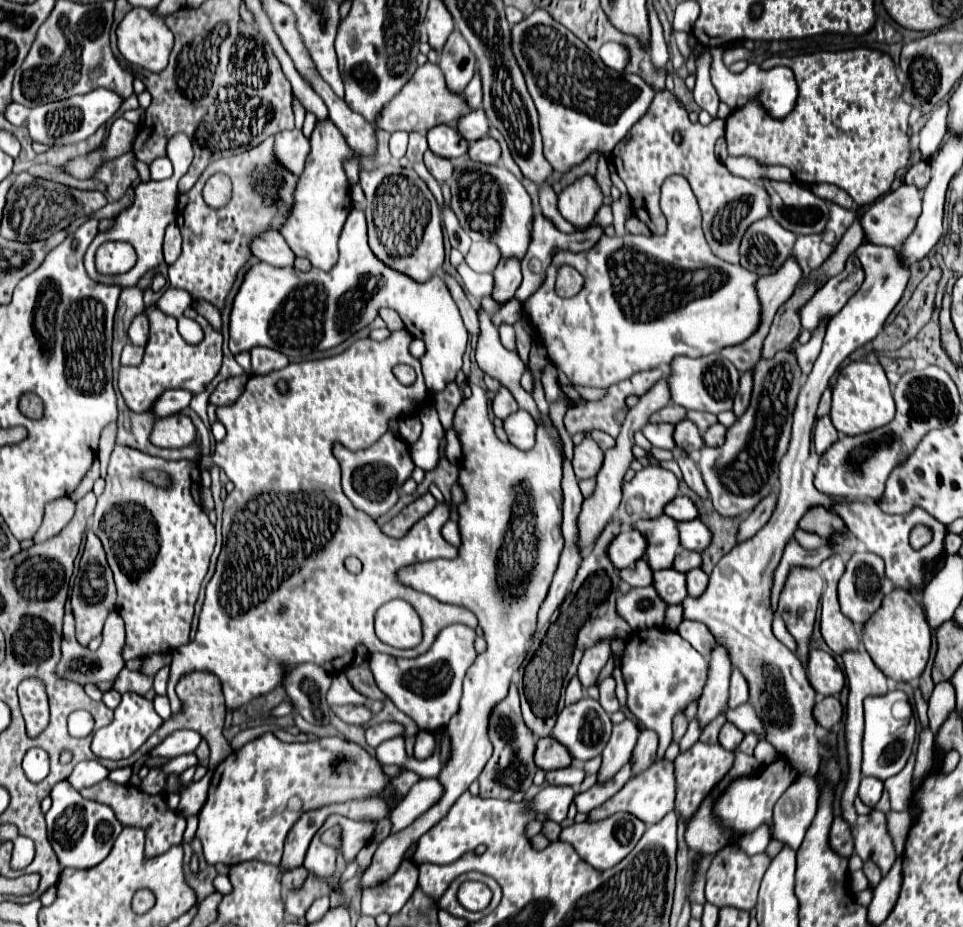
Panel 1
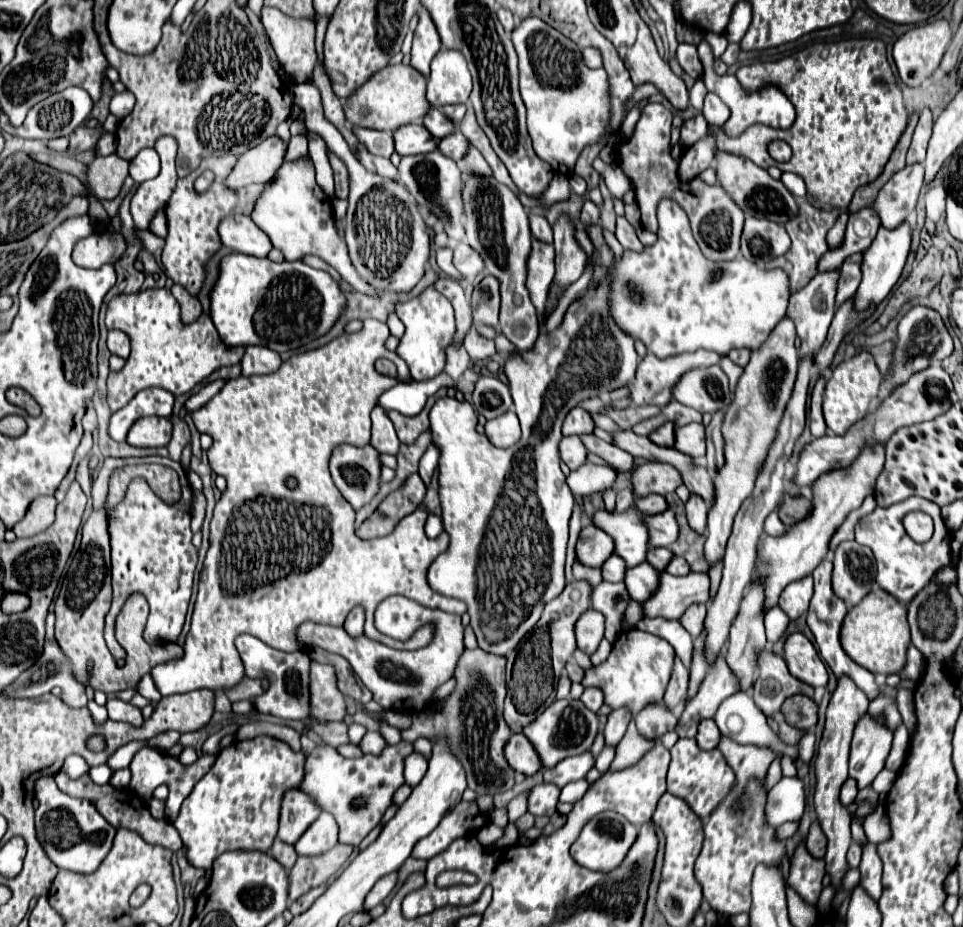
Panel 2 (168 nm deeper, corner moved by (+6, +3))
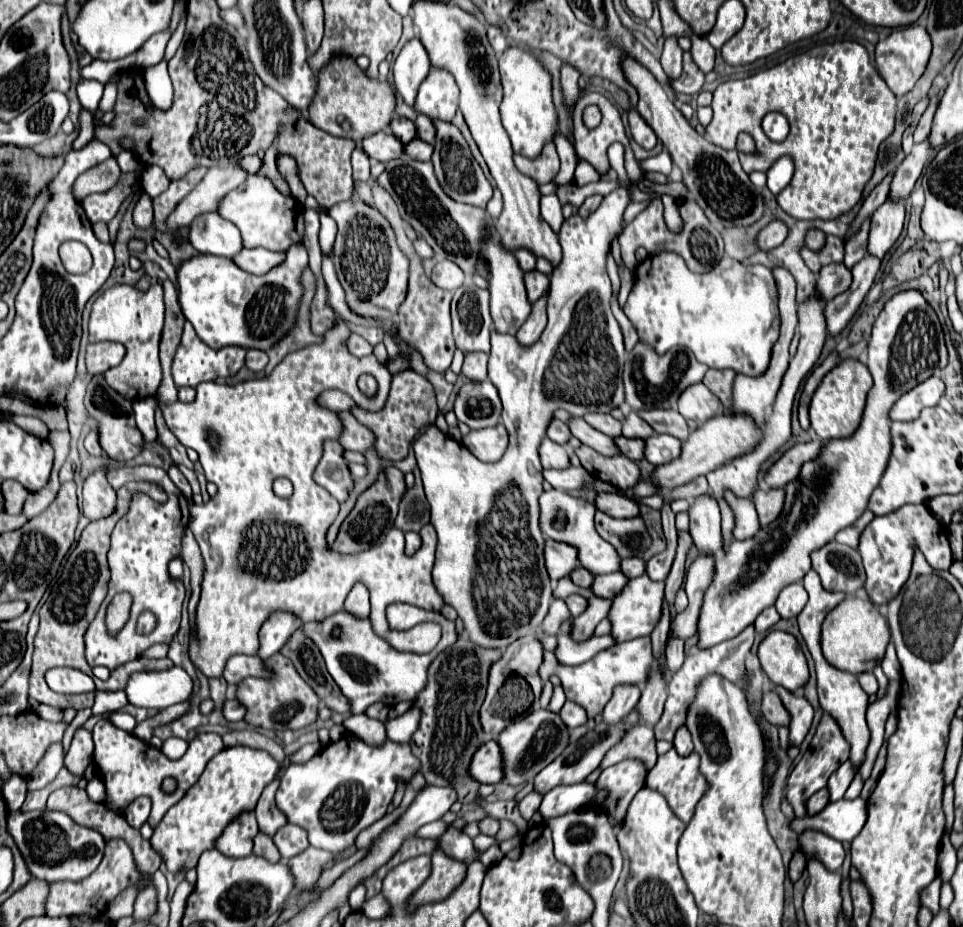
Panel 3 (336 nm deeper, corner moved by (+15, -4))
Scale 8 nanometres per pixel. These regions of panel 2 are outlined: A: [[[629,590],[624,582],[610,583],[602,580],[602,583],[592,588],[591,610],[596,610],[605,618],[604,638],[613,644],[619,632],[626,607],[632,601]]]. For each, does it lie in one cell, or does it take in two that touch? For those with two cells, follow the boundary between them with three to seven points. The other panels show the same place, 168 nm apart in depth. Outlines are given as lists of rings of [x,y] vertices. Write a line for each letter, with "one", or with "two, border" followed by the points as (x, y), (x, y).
A: one

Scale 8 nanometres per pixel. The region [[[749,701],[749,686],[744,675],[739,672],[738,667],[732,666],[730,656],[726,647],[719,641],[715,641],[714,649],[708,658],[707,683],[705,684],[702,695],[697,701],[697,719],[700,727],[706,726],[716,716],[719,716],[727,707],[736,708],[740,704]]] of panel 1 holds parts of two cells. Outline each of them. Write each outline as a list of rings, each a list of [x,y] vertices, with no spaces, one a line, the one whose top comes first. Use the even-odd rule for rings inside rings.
[[[715,641],[714,649],[708,658],[707,683],[697,701],[697,719],[700,727],[706,726],[726,710],[732,670],[728,650],[719,641]]]
[[[733,667],[729,680],[729,699],[727,707],[736,708],[740,704],[749,701],[749,686],[744,675],[739,672],[738,667]]]

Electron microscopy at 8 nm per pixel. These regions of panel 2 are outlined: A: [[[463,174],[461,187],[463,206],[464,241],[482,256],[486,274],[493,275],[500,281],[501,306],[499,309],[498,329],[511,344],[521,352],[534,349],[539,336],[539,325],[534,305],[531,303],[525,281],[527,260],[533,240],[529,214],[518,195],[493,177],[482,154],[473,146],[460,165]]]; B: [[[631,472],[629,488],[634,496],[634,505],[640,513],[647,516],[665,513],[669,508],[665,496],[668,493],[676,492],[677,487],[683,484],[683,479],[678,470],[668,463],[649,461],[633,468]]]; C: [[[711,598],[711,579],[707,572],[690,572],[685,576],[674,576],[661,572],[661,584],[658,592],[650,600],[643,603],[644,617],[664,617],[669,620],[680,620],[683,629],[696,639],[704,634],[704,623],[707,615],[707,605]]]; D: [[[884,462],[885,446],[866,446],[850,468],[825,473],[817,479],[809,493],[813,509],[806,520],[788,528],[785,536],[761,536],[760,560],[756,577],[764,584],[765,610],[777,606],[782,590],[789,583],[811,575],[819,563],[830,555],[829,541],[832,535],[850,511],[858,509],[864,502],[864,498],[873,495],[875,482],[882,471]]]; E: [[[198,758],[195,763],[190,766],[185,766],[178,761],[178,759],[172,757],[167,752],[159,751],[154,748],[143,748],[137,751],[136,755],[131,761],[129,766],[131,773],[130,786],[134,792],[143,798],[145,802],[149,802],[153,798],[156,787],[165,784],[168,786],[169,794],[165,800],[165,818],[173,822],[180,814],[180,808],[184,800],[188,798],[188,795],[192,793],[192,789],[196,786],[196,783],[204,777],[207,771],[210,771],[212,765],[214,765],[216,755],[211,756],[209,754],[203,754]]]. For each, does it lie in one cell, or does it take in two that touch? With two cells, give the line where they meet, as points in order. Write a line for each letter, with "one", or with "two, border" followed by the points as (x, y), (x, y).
A: two, border (463, 176), (469, 172), (491, 176)
B: two, border (664, 496), (659, 493), (651, 493), (634, 501)
C: two, border (706, 606), (700, 603), (692, 604), (679, 617), (680, 619)
D: one
E: one

